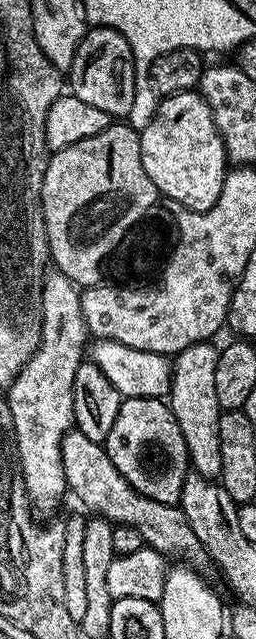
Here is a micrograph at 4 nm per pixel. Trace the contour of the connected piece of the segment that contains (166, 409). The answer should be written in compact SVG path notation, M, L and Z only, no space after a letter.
M158 397L124 399L117 411L113 431L109 431L107 436L105 448L109 459L113 459L113 467L117 467L117 471L121 471L121 475L125 475L125 479L129 479L129 483L138 493L149 499L157 499L157 503L179 504L183 484L189 472L189 462L185 435L181 435L181 427L177 427L177 419L166 400Z

